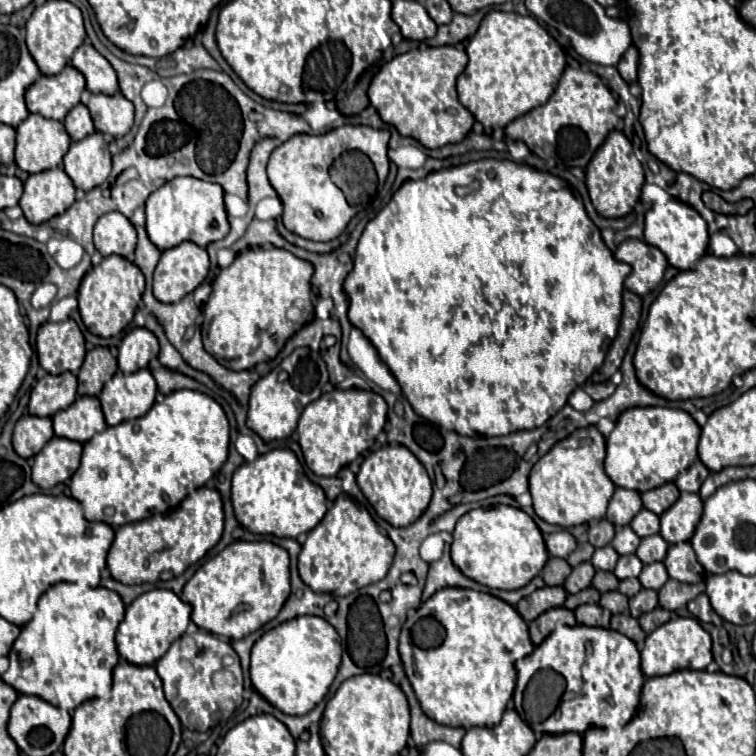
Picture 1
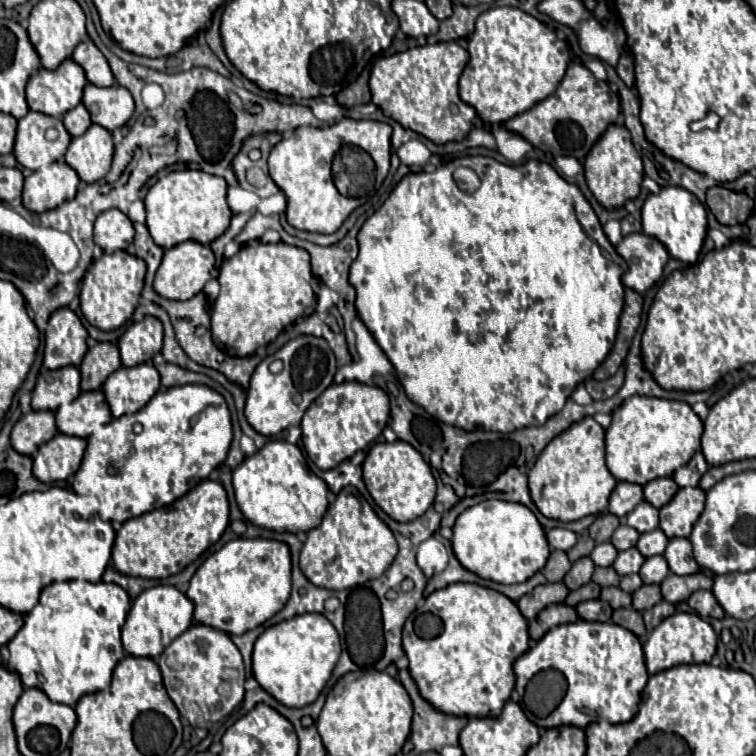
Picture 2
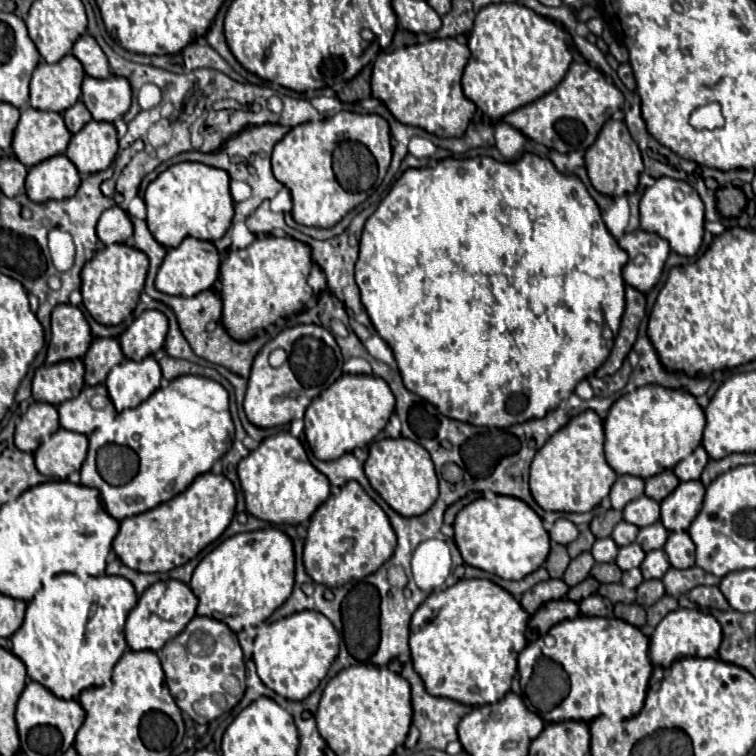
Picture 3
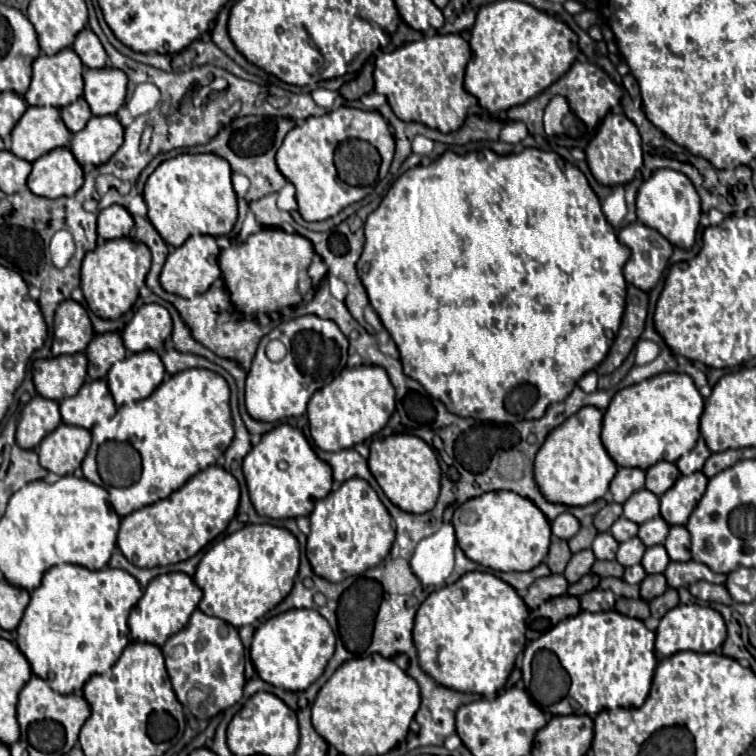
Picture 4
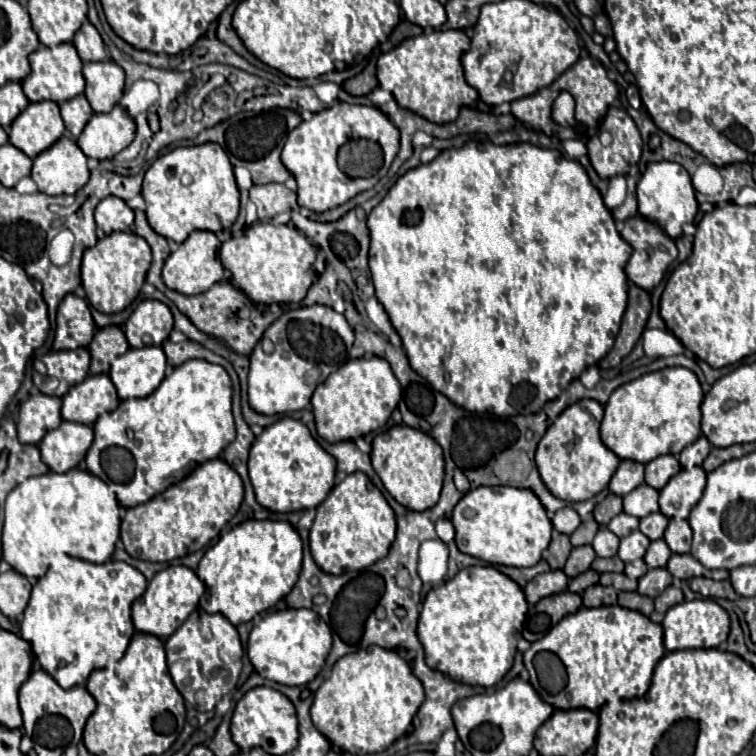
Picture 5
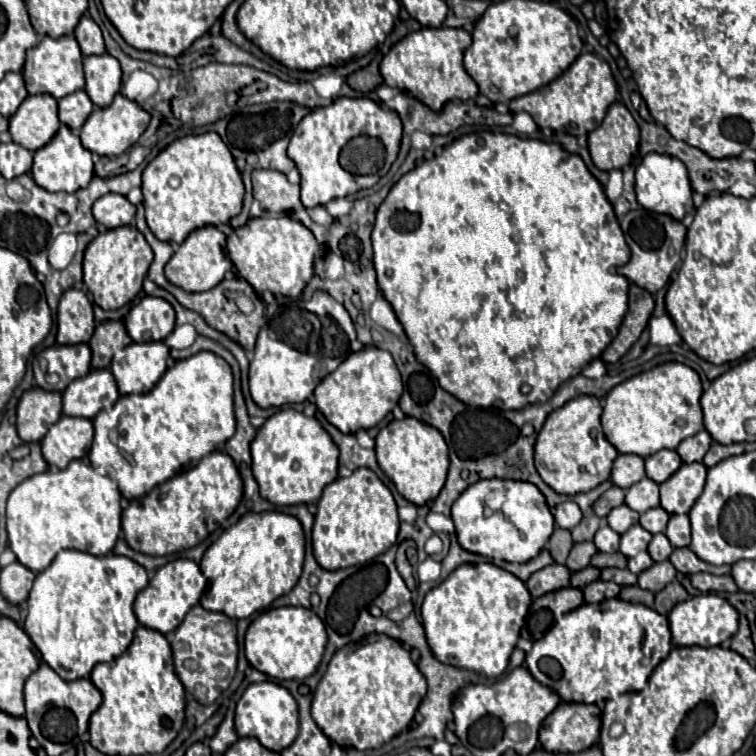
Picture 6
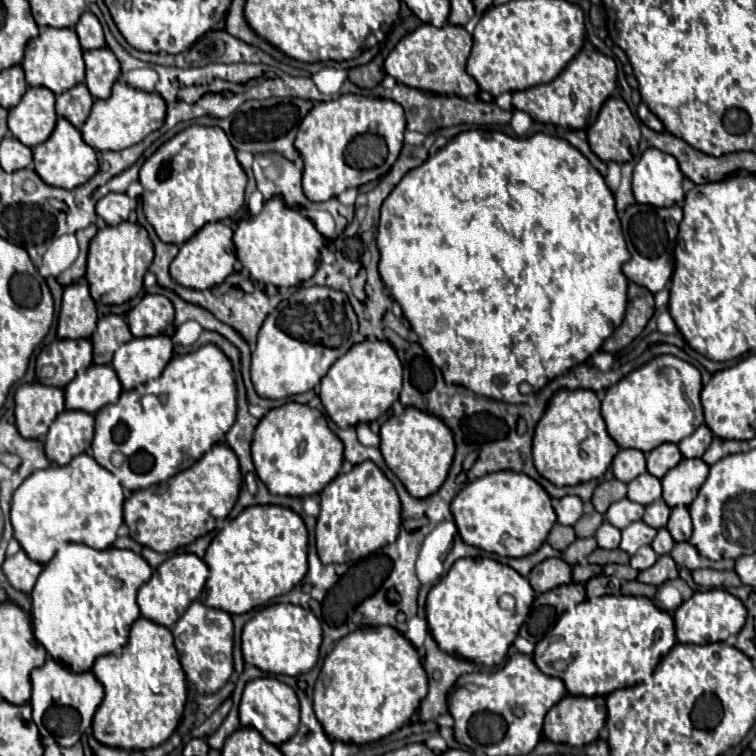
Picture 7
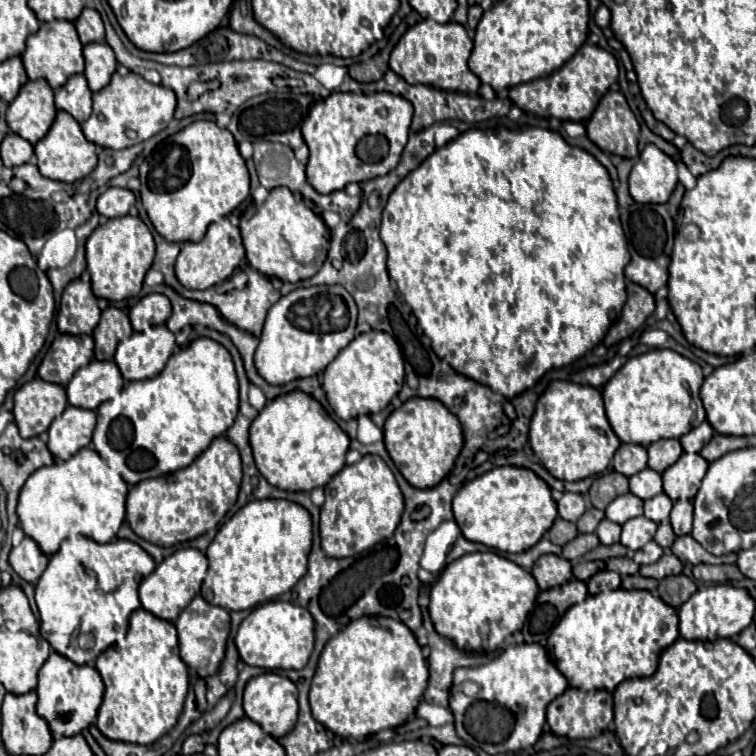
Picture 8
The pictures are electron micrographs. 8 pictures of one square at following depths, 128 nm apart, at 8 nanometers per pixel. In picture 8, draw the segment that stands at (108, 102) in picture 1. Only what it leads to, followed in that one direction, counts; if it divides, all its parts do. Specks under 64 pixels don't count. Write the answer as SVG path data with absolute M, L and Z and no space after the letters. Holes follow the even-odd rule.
M100 40L96 44L84 46L84 60L86 60L84 76L88 80L88 86L92 88L92 92L98 92L110 82L112 74L118 68L114 52L104 40Z

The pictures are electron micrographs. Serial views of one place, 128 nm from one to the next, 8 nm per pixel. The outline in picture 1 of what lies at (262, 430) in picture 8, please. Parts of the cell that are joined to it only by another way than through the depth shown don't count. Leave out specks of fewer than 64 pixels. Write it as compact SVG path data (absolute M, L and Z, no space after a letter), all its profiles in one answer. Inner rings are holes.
M288 448L270 450L254 462L236 468L232 478L232 508L238 522L250 532L278 538L298 538L310 532L328 510L324 490L306 478L302 464Z

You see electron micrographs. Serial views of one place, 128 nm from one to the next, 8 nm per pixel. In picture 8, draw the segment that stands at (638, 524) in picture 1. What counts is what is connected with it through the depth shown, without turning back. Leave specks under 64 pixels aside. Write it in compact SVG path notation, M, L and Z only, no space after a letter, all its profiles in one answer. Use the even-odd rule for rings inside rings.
M644 468L630 478L630 492L640 500L648 500L662 492L662 476L650 468Z

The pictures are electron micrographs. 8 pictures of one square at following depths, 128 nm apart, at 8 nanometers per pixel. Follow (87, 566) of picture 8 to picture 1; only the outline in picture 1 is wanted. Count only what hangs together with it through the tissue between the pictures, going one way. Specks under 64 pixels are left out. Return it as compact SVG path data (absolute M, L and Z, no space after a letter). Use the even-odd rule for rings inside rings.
M60 582L50 586L38 600L38 610L34 618L22 628L16 644L10 652L10 668L2 674L2 680L12 686L18 694L40 696L42 700L72 712L86 700L106 696L112 688L112 670L120 656L116 650L114 634L118 624L124 620L124 604L120 596L108 588L88 588L82 584Z

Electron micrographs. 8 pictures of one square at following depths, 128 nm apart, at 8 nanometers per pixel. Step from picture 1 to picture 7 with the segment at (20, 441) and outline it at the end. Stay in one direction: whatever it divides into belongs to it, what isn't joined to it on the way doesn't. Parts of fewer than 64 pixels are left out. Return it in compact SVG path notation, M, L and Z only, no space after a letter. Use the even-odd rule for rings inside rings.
M40 382L16 390L16 428L24 438L42 438L52 420L64 412L64 392Z

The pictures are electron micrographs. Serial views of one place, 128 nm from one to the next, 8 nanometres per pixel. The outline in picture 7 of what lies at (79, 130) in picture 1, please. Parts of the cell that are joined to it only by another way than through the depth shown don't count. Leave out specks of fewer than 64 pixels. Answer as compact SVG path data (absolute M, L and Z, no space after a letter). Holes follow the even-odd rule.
M78 84L76 88L70 88L68 92L56 96L56 114L72 122L76 128L82 128L92 110L92 104L94 98L88 92L86 84Z

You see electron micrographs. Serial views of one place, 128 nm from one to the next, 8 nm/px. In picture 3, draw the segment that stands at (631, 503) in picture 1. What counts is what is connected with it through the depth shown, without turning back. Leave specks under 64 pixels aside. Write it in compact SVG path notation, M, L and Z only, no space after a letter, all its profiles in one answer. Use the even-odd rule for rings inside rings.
M618 476L618 480L614 482L612 490L610 490L610 502L612 508L622 510L628 502L640 498L644 494L644 480L636 478L636 476Z

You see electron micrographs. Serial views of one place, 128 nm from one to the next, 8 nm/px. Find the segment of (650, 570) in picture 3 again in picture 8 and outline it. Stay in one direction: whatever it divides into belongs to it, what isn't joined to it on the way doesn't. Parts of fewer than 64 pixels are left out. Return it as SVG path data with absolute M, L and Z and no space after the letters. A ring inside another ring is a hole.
M662 522L662 524L658 526L658 532L656 532L654 540L656 540L664 550L668 550L668 548L672 546L672 542L676 540L676 536L674 536L674 532L672 532L670 522Z

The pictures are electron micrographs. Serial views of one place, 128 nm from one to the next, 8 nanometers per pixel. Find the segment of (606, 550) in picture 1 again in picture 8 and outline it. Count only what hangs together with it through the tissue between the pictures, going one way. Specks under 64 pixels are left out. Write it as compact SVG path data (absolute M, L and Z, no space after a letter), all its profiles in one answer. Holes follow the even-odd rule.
M604 518L598 524L596 534L598 534L598 538L600 538L602 544L606 544L606 546L616 544L616 542L620 542L620 524L614 524L614 522L610 522L610 520Z

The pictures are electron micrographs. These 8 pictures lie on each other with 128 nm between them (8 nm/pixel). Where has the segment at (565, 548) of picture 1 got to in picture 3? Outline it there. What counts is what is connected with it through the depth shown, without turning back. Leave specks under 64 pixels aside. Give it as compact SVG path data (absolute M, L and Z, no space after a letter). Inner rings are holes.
M566 518L556 520L554 526L550 528L550 538L554 542L558 542L558 544L564 544L564 546L570 544L570 542L574 542L576 536L578 536L578 528L570 520L566 520Z

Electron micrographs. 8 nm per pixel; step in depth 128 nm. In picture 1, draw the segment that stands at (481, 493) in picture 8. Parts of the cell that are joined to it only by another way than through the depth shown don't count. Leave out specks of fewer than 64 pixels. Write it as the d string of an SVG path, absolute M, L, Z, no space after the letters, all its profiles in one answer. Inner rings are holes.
M494 506L476 508L464 514L454 532L452 562L470 580L488 588L518 590L540 574L548 562L548 550L534 520L520 508Z

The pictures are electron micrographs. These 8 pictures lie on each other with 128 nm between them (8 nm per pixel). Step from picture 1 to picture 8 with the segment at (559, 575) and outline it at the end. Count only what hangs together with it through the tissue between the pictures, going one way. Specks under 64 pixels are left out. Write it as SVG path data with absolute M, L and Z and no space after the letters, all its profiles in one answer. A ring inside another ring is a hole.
M556 518L554 524L552 524L552 528L548 530L546 536L548 536L548 540L550 540L552 544L564 546L568 540L574 540L574 538L578 536L578 530L576 530L576 524Z

